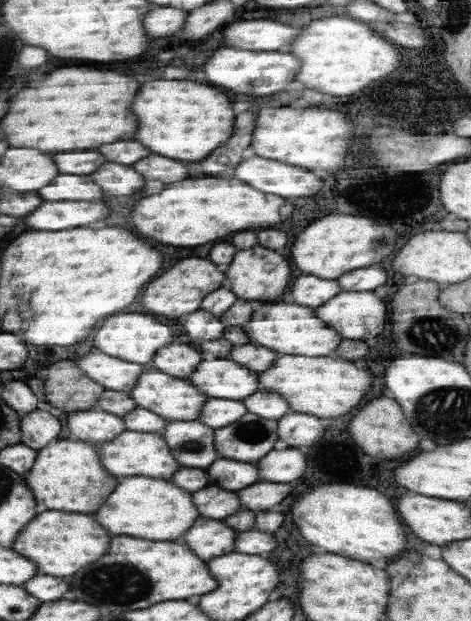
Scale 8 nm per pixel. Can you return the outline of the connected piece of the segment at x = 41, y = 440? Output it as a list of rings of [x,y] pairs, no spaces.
[[[36,409],[30,415],[22,417],[21,423],[22,443],[30,445],[32,449],[46,447],[60,433],[60,421],[48,411]]]

